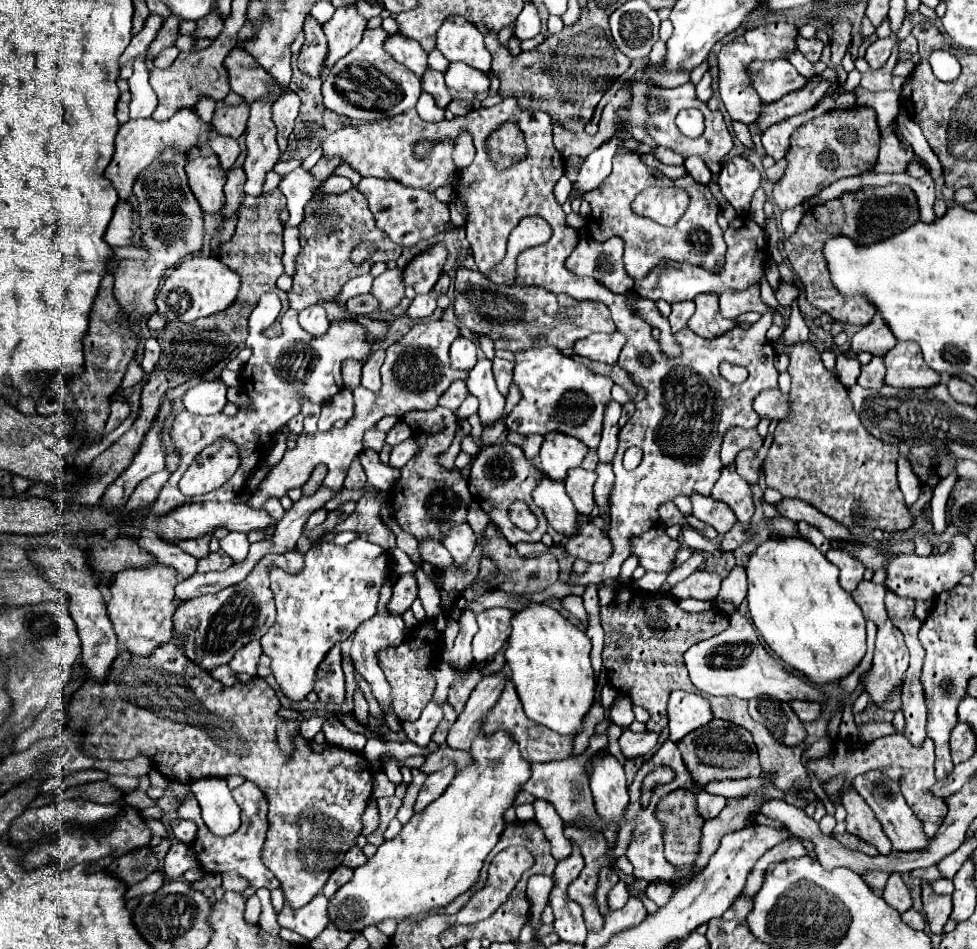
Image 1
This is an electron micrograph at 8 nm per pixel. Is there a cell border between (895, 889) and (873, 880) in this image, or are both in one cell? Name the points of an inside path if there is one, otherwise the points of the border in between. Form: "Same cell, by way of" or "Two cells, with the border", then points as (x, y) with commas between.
Two cells, with the border (881, 894), (884, 892), (886, 883), (890, 878), (891, 872)

